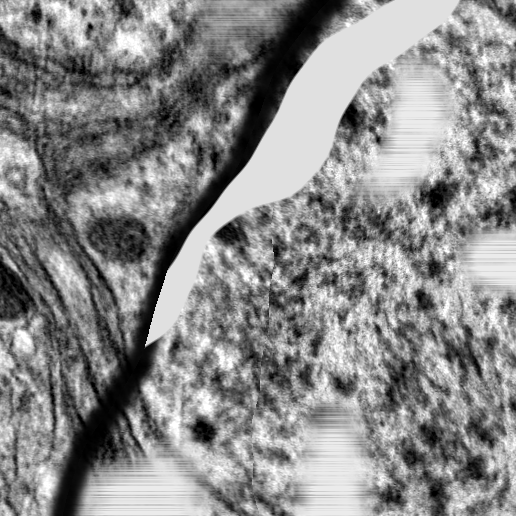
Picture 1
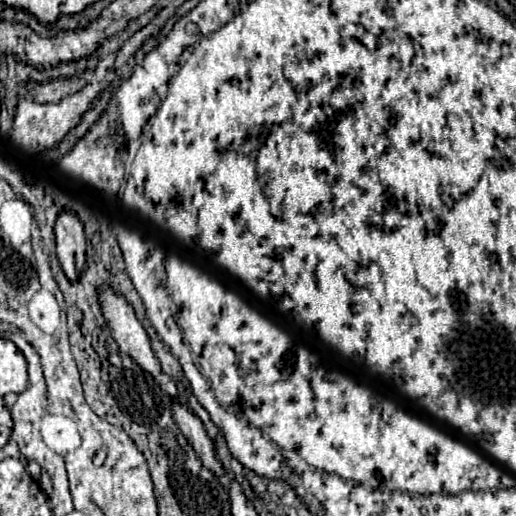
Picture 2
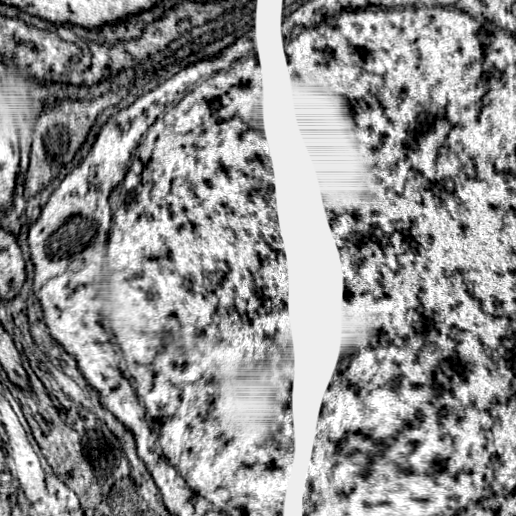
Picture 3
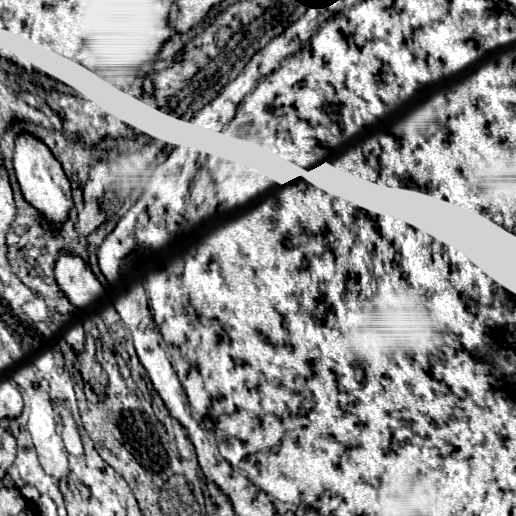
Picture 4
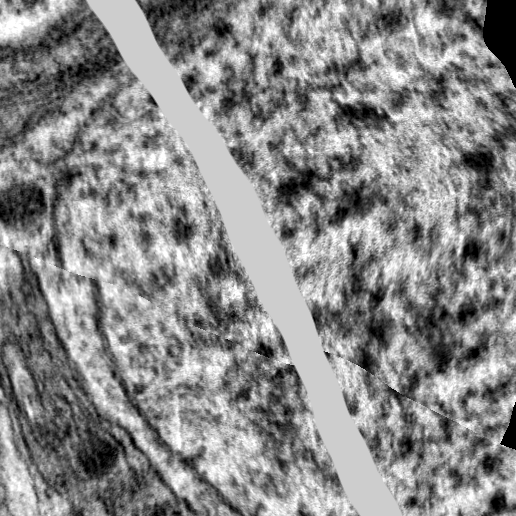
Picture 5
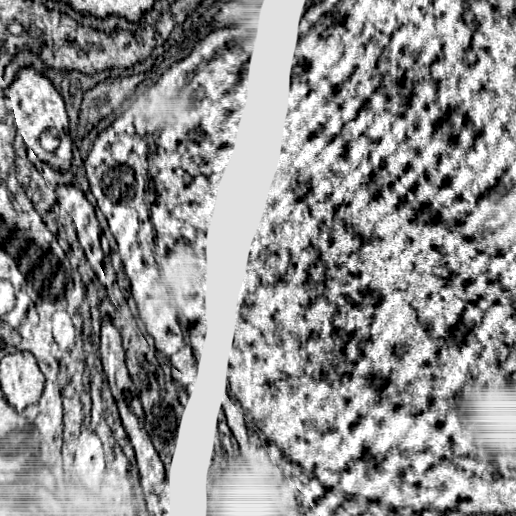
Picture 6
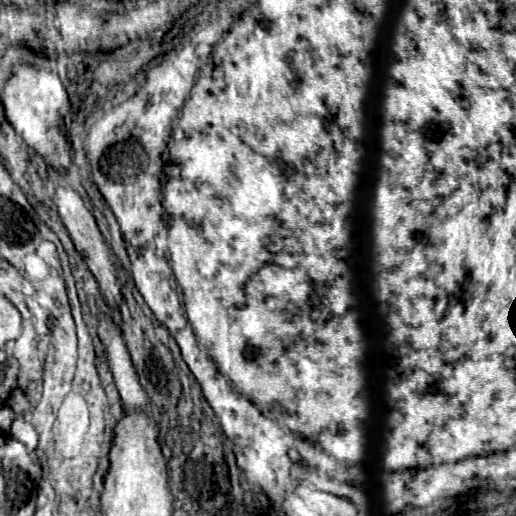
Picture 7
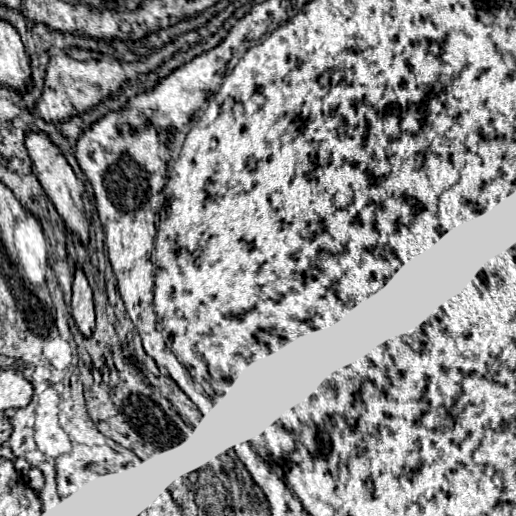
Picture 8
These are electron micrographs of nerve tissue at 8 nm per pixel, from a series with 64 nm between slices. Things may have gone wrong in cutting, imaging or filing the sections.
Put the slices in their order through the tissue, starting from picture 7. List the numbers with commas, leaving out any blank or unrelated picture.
7, 1, 6, 5, 3, 4, 8, 2

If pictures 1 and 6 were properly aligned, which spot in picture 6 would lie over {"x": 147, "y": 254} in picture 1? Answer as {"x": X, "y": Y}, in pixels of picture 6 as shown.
{"x": 138, "y": 198}

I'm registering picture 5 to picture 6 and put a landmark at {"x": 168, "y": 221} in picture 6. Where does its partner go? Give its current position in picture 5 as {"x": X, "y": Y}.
{"x": 82, "y": 258}

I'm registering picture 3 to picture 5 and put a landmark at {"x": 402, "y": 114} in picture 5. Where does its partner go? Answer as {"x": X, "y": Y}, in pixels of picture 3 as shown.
{"x": 471, "y": 192}

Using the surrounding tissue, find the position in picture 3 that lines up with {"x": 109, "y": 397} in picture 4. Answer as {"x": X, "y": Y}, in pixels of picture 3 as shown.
{"x": 59, "y": 416}

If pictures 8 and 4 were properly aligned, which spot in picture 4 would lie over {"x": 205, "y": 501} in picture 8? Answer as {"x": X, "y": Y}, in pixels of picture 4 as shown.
{"x": 172, "y": 510}

